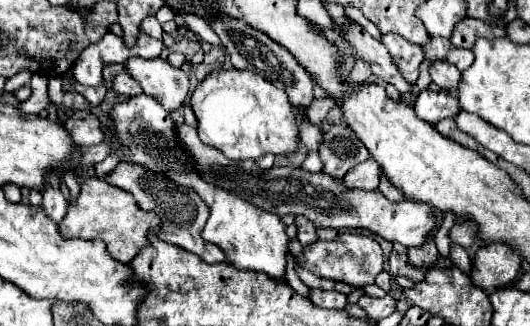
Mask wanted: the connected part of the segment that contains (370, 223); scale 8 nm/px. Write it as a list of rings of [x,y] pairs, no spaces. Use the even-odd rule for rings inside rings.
[[[188,124],[176,126],[178,140],[190,150],[198,172],[214,186],[222,186],[224,190],[234,190],[240,198],[246,198],[248,202],[254,202],[262,210],[270,210],[276,216],[284,214],[302,214],[310,222],[322,228],[364,228],[388,242],[400,242],[404,246],[422,246],[432,230],[436,228],[438,220],[434,216],[434,210],[426,206],[414,206],[414,202],[390,202],[380,190],[350,190],[344,186],[342,180],[330,178],[326,172],[310,174],[302,168],[270,168],[260,170],[256,162],[230,162],[224,158],[220,150],[214,150],[206,146],[198,134],[196,128]],[[412,208],[412,216],[410,210]]]

